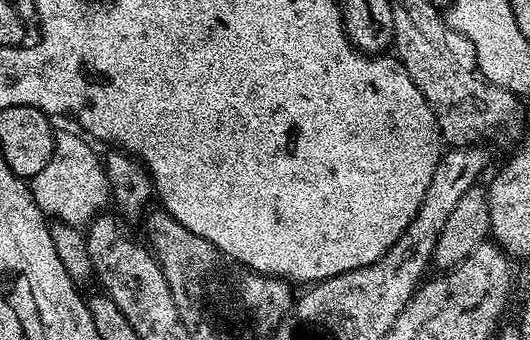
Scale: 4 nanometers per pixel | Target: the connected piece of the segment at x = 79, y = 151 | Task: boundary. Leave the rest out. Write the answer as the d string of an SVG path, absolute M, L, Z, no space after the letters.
M59 133L56 136L51 159L32 178L30 191L37 206L47 217L80 228L87 225L103 209L100 207L107 205L111 188L99 153L94 152L94 146L87 139L74 134Z

